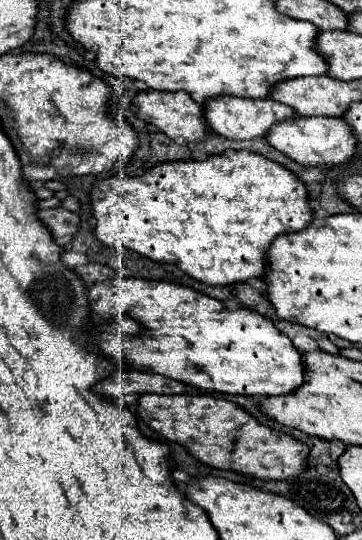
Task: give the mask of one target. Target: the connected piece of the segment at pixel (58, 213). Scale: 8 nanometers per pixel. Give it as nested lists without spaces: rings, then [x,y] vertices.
[[[58,206],[58,208],[48,208],[48,210],[38,210],[38,218],[44,222],[44,226],[50,230],[52,238],[60,236],[74,236],[80,228],[80,218],[78,214]]]

